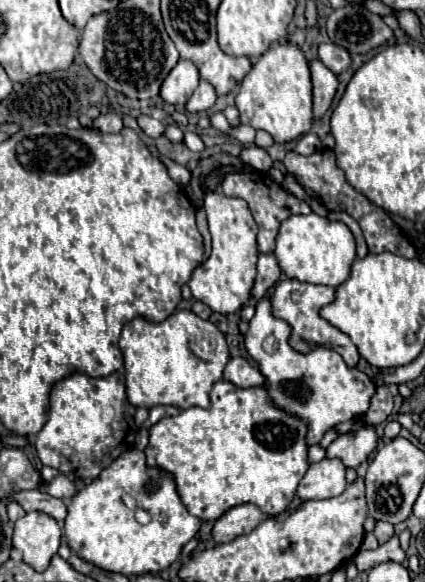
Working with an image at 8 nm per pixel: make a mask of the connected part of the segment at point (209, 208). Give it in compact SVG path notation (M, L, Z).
M208 192L204 198L204 210L212 234L212 252L190 276L190 290L196 300L204 302L218 314L232 314L250 300L250 290L256 278L256 222L248 204L242 198L228 198L220 192Z

